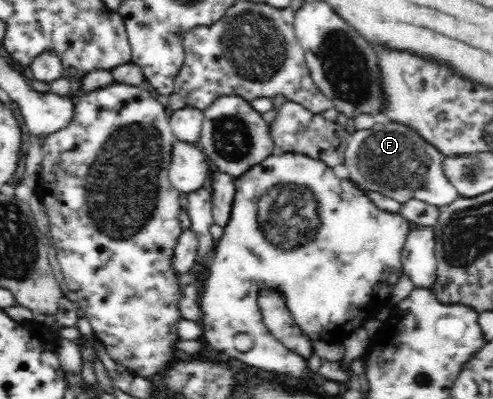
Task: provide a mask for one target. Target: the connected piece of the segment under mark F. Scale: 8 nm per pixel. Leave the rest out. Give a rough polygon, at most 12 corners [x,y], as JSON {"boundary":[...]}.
{"boundary":[[380,120],[350,136],[359,187],[401,204],[460,197],[445,156],[415,129]]}

